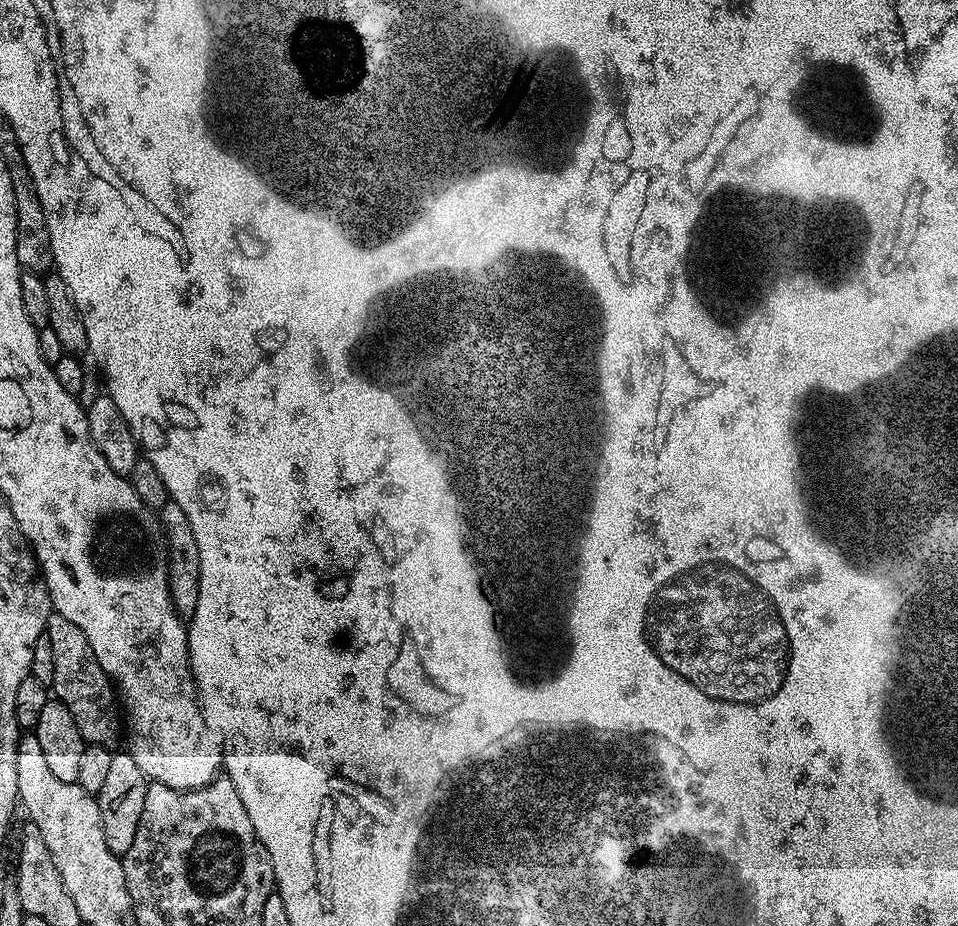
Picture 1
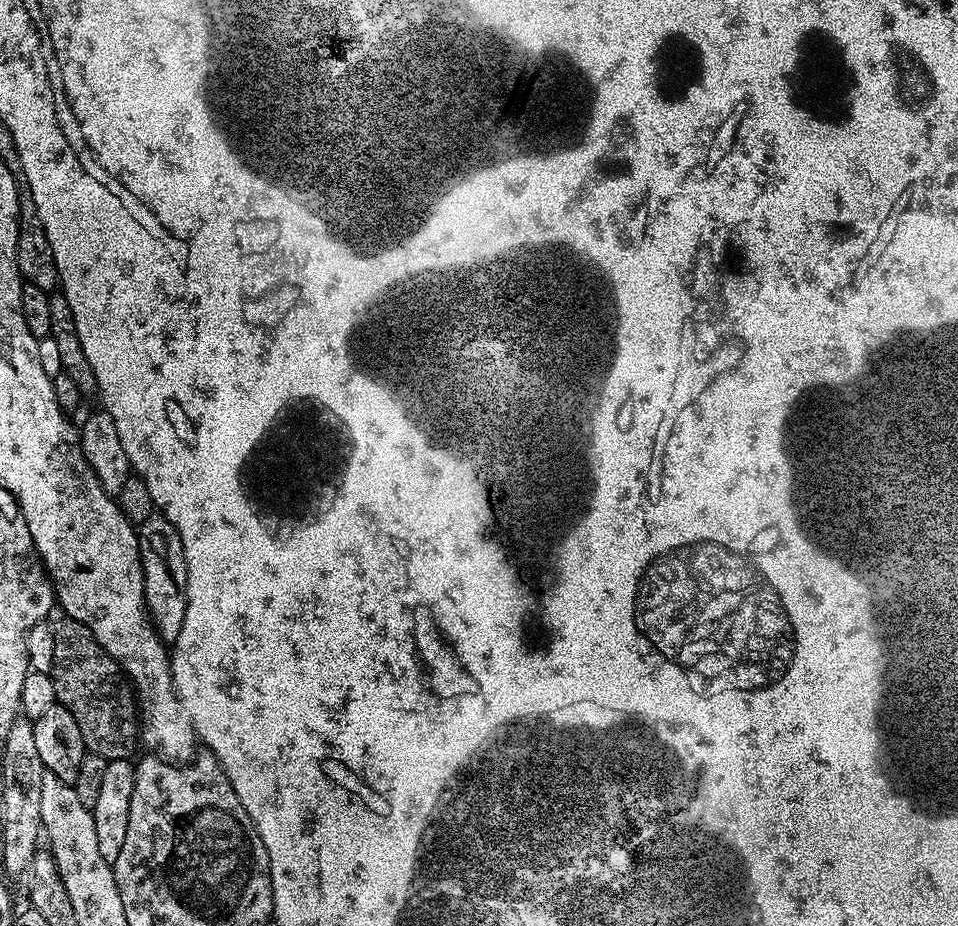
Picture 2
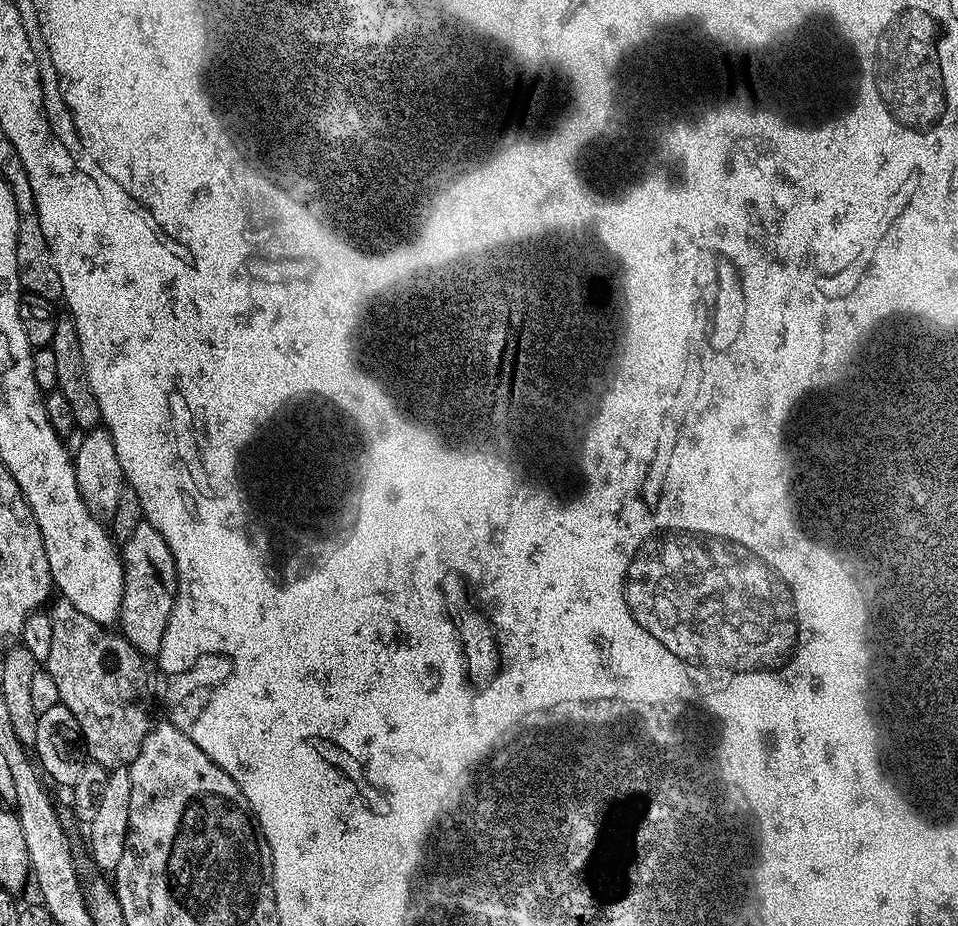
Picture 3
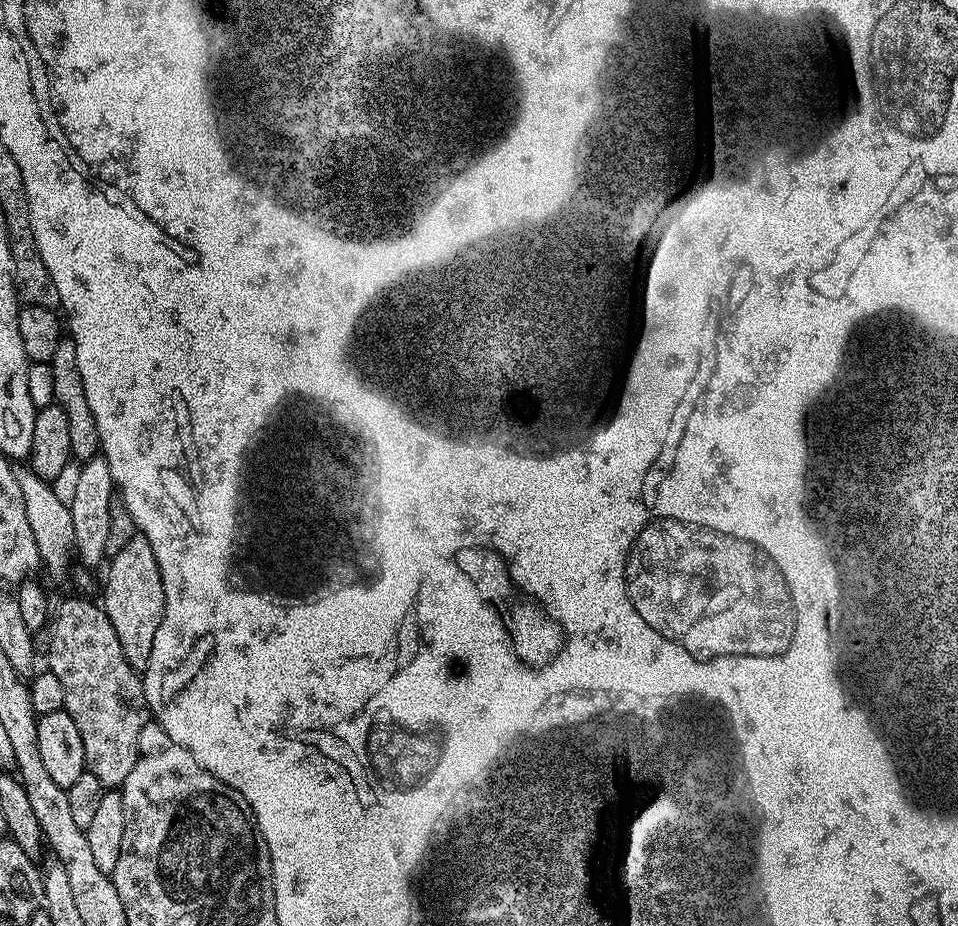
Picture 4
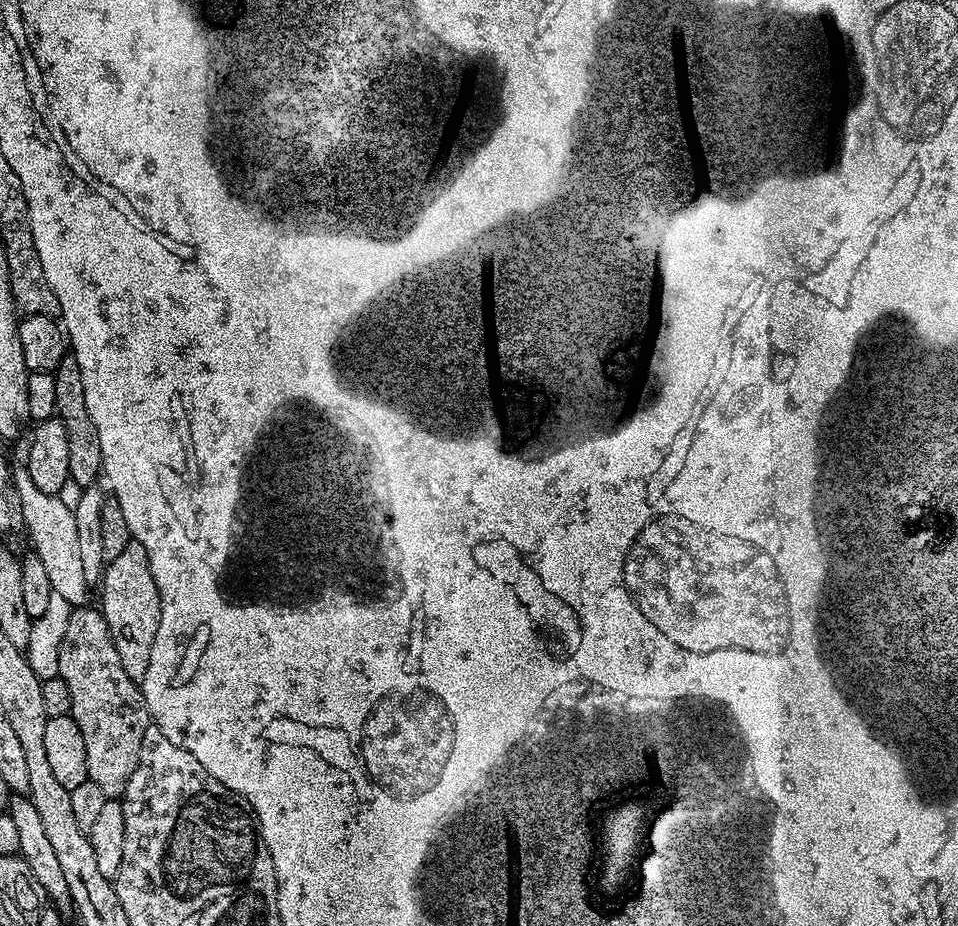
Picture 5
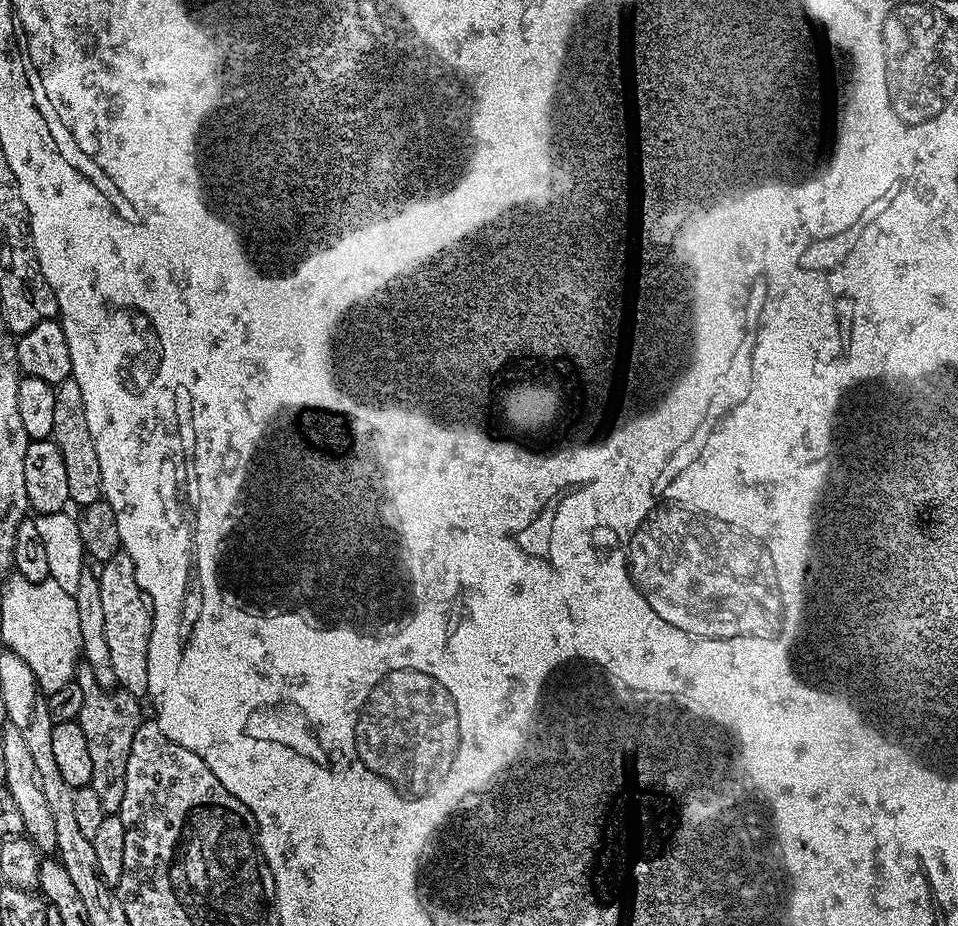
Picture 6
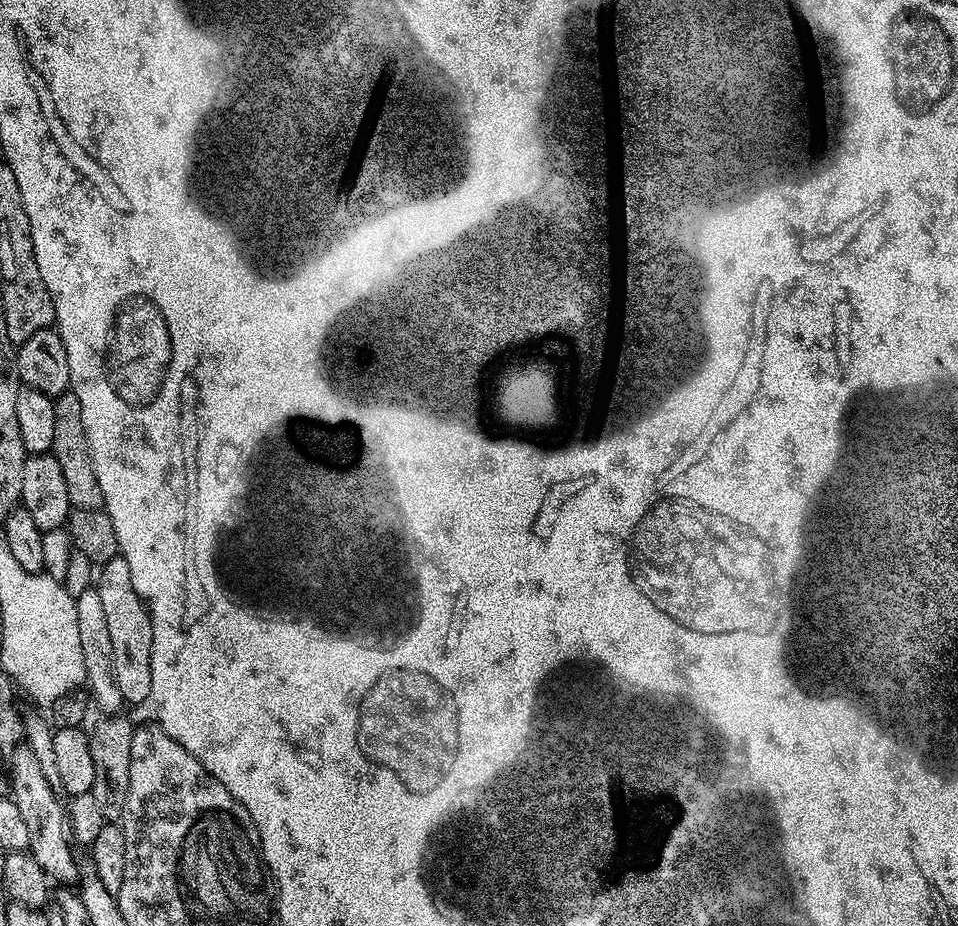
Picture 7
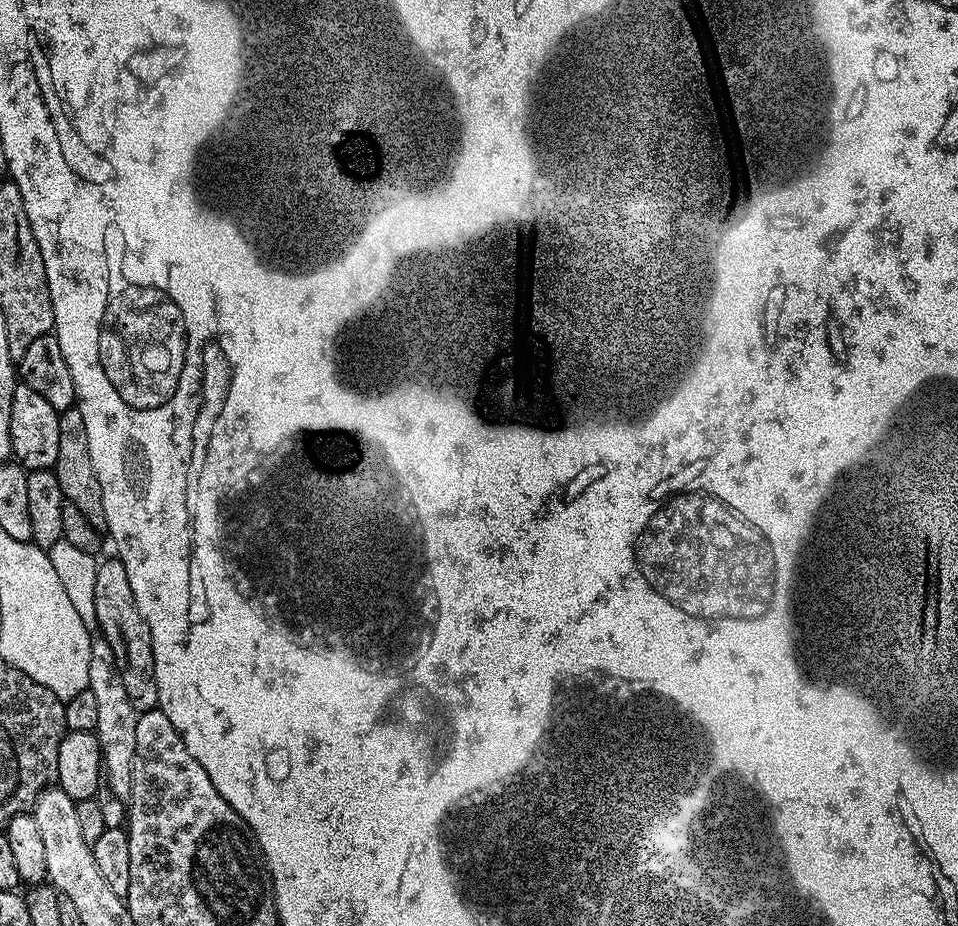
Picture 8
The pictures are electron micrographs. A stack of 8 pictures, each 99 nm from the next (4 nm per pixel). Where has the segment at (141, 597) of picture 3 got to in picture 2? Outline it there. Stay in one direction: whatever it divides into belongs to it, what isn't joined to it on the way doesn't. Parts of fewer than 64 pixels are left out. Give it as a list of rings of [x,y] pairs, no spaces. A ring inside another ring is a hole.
[[[154,514],[138,525],[140,537],[140,561],[142,562],[142,578],[144,579],[144,605],[148,607],[148,615],[156,632],[165,644],[175,644],[182,630],[182,618],[186,618],[186,554],[182,550],[182,538],[178,538],[178,530],[163,514]]]

